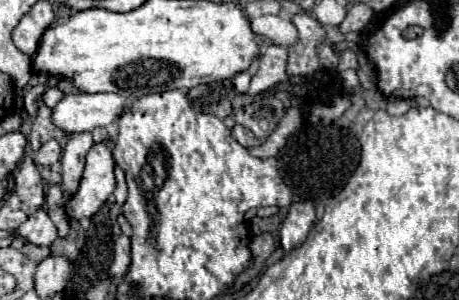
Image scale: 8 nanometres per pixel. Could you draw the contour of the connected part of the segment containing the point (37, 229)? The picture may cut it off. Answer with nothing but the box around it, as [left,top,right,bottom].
[19,208,57,246]

